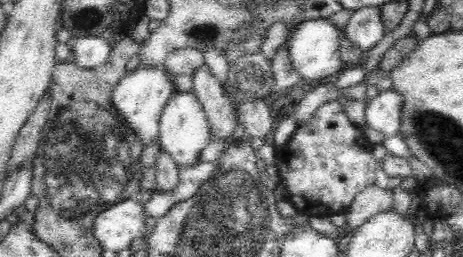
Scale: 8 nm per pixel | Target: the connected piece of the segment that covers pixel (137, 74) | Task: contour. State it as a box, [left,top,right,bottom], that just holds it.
[112,65,176,145]

